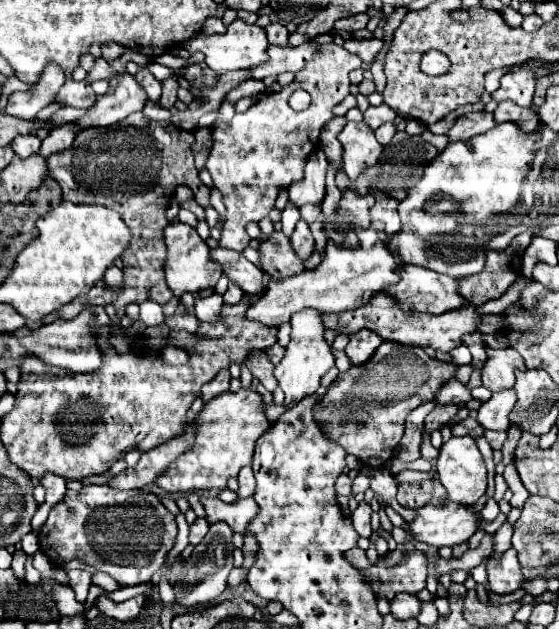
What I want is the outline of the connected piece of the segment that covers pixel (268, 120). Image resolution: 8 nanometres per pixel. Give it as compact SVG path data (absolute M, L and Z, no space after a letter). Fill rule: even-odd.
M321 44L315 60L299 70L289 86L261 96L259 102L247 112L235 114L233 120L217 122L213 126L213 146L205 168L209 170L215 188L223 194L227 208L227 218L219 240L221 246L245 250L251 242L245 226L265 218L275 206L279 190L303 178L307 158L317 148L323 124L333 118L333 108L349 94L349 70L359 68L361 64L363 62L343 46ZM297 88L305 88L313 98L311 106L303 112L295 112L289 106L289 96Z

